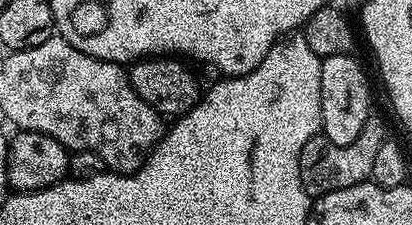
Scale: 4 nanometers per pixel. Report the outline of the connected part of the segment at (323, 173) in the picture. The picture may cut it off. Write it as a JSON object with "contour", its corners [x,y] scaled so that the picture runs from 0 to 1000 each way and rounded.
{"contour":[[[917,502],[900,507],[898,529],[883,538],[883,573],[874,573],[874,609],[864,609],[854,644],[816,644],[808,627],[796,627],[786,596],[760,600],[728,680],[728,804],[743,862],[769,876],[891,809],[903,769],[903,716],[913,716],[913,680],[937,613],[937,547]]]}

